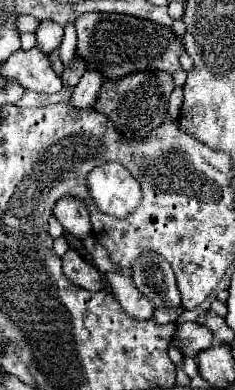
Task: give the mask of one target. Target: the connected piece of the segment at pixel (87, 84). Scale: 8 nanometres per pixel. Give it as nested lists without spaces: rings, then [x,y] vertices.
[[[86,70],[84,76],[80,78],[80,82],[74,86],[68,104],[74,104],[78,110],[84,110],[84,108],[88,108],[88,106],[92,108],[92,104],[94,104],[96,98],[98,98],[98,92],[100,92],[102,82],[104,82],[104,78],[102,78],[100,72],[96,72],[96,70]]]

